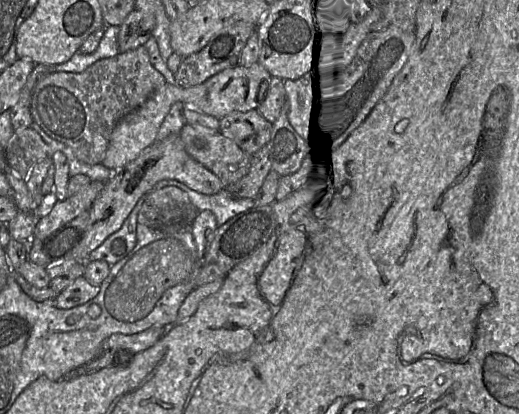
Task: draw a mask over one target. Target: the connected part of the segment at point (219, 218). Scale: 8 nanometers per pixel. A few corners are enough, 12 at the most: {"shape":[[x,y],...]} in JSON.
{"shape":[[185,184],[199,211],[212,211],[218,226],[254,207],[254,198],[233,198],[225,188],[205,195]]}

